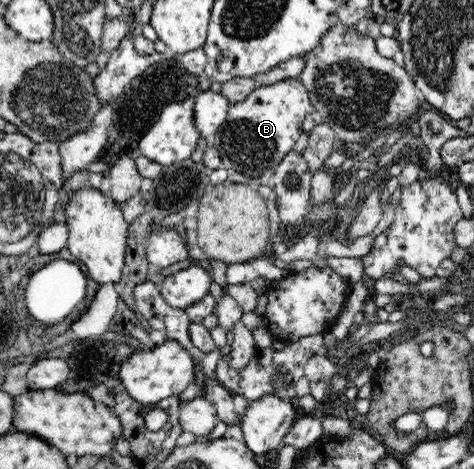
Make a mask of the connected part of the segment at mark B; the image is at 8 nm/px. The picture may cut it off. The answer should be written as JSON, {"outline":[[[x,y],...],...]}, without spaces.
{"outline":[[[298,78],[284,79],[271,85],[258,86],[248,97],[231,104],[227,118],[211,139],[212,145],[218,149],[222,166],[229,173],[238,171],[246,177],[262,178],[274,172],[277,165],[292,152],[296,141],[303,132],[303,121],[315,107],[310,101],[308,91]]]}

